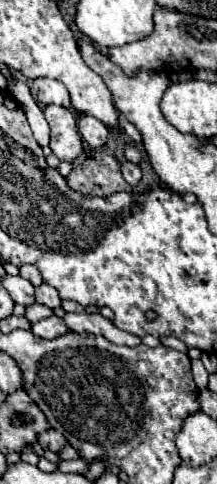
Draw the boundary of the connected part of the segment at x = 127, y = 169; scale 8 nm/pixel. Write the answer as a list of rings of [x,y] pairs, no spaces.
[[[121,161],[121,173],[131,187],[135,187],[141,181],[141,167],[133,161]]]

